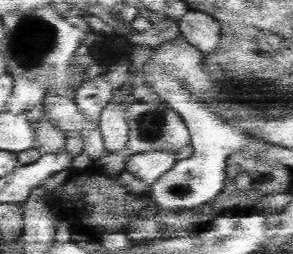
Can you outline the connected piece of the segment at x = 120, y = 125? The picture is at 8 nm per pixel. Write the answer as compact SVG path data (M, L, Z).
M108 103L98 118L98 127L108 154L120 154L128 148L129 128L120 103Z

